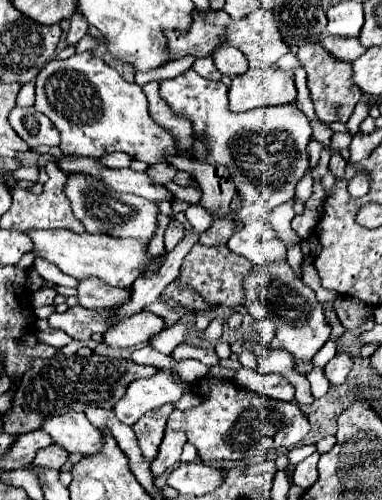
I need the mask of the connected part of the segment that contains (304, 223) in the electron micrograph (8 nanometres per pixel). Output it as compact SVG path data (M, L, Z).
M309 209L304 210L301 215L296 215L291 221L292 229L301 239L307 239L318 223L319 214Z

